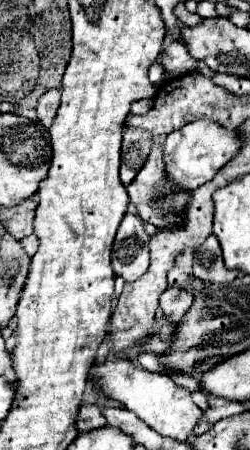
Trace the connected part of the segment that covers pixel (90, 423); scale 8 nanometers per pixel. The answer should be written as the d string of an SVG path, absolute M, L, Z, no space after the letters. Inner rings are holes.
M83 404L79 410L79 418L77 418L77 430L89 432L89 430L95 430L101 426L105 426L105 418L103 418L101 410L95 404Z

